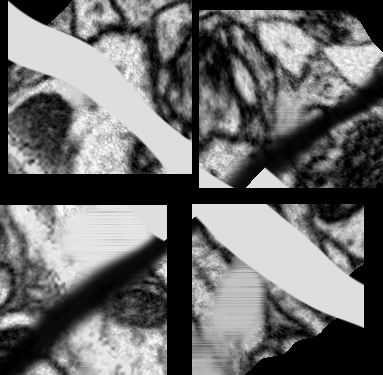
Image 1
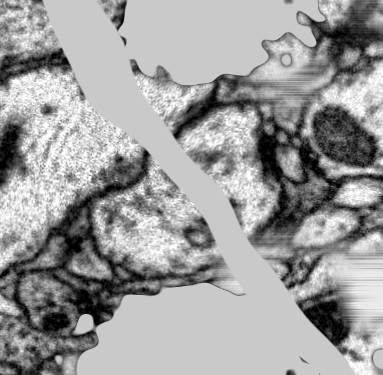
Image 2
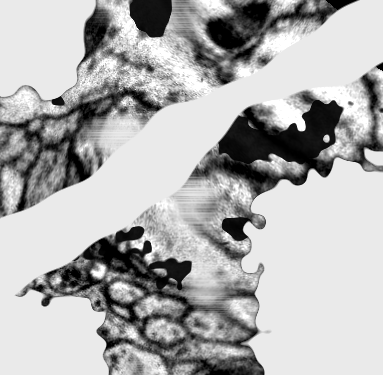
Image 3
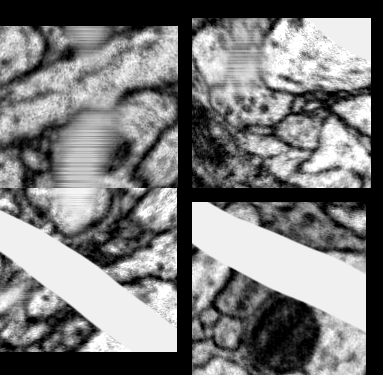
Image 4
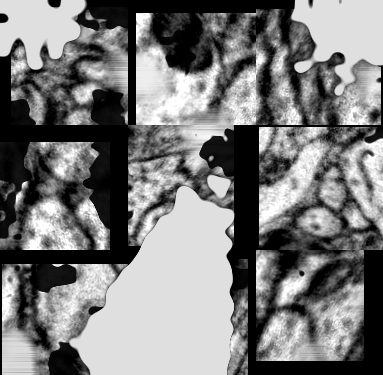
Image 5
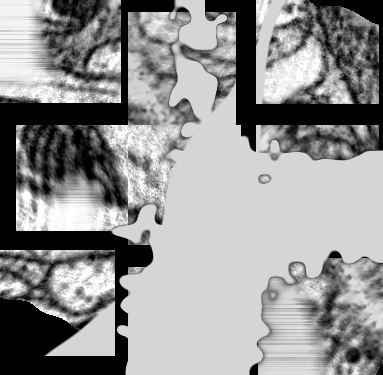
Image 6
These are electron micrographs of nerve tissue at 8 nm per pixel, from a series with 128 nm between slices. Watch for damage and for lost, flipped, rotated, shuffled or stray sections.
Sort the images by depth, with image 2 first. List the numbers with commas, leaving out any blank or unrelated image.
2, 3, 1, 6, 4, 5

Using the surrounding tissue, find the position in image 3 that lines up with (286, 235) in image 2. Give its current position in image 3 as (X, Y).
(245, 301)

